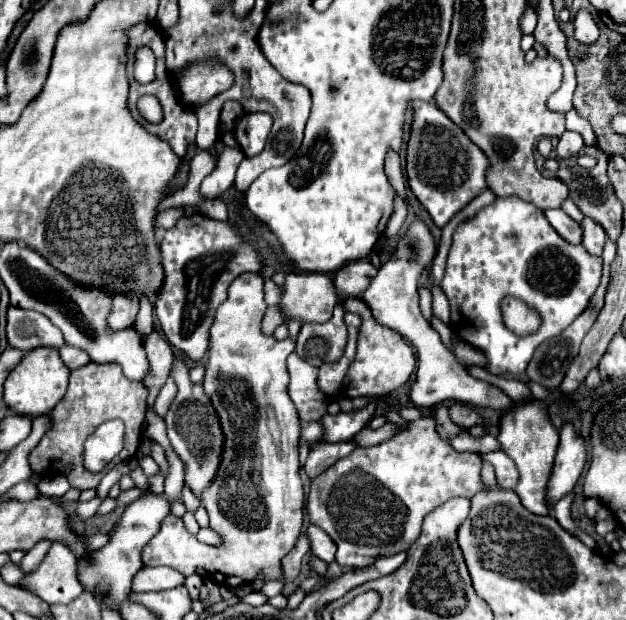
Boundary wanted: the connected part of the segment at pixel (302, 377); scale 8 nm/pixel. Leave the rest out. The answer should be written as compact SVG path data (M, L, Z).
M297 354L287 358L287 370L291 376L289 396L299 412L301 422L311 422L323 417L327 412L329 398L323 396L315 384L317 368L301 360Z

